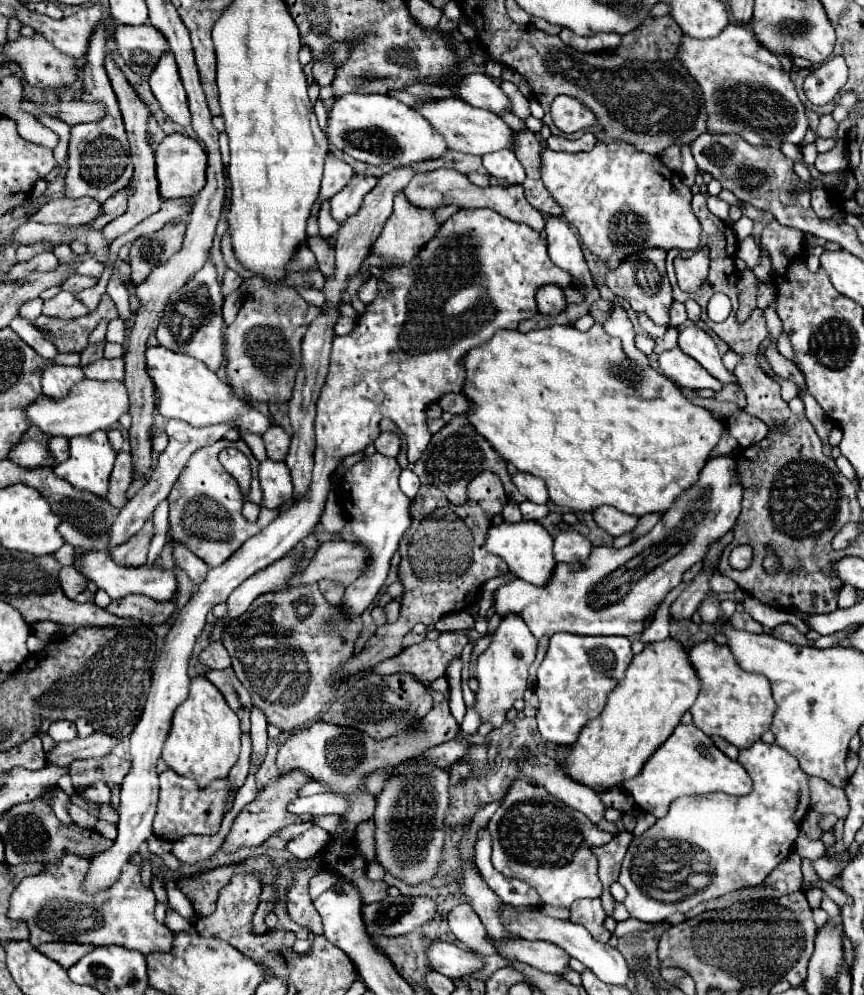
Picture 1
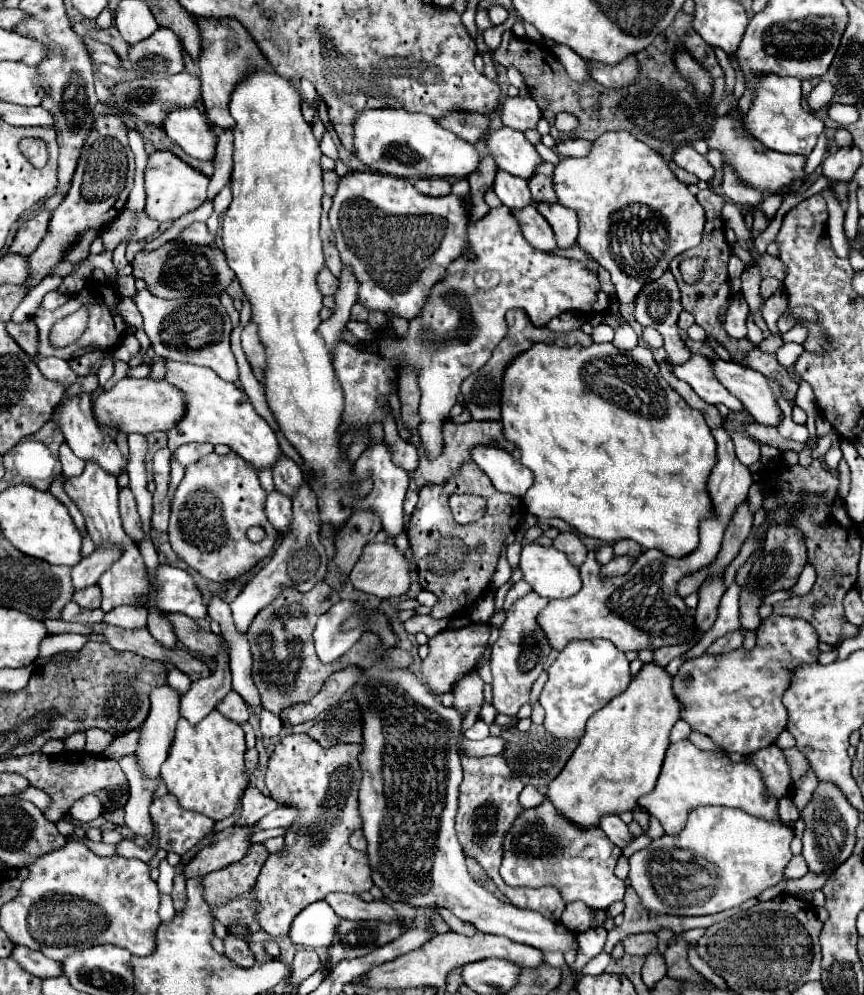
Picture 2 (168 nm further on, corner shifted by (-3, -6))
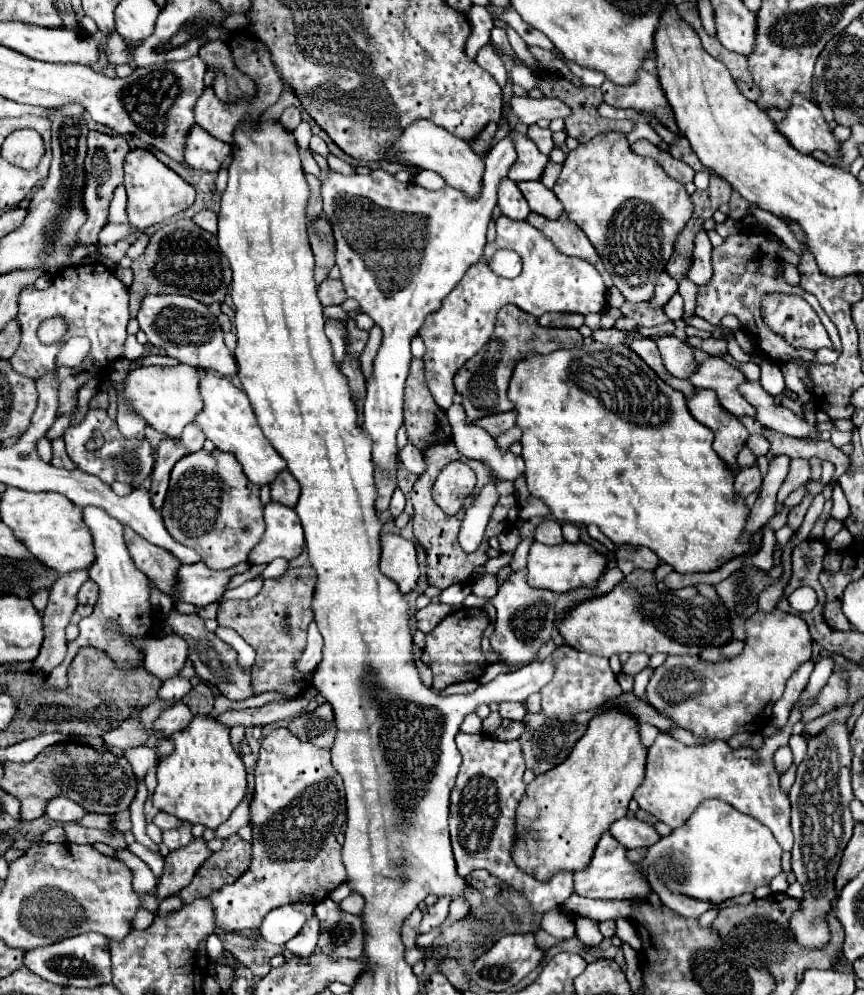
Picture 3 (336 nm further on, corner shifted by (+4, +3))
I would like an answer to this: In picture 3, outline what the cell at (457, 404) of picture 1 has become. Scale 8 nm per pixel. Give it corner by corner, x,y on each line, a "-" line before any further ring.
506,304
496,316
496,328
494,334
490,336
490,342
486,342
484,348
474,358
470,358
454,376
454,386
456,392
464,398
462,406
466,410
468,420
478,420
492,412
512,410
512,404
506,398
508,380
512,376
514,366
528,352
548,354
554,352
556,348
570,348
570,346
582,346
582,334
576,328
544,328
532,314
522,312
514,304

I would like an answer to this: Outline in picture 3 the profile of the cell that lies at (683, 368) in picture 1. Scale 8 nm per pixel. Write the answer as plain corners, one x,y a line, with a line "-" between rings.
710,356
696,366
696,370
688,376
688,380
696,388
714,390
722,408
734,416
754,416
754,408
744,400
740,392
736,392
736,384
744,380
742,372
722,358

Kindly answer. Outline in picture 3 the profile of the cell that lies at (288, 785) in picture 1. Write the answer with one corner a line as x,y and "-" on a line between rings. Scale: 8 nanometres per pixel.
196,838
188,846
170,852
164,858
164,872
160,884
156,886
156,894
160,898
178,894
180,888
192,882
192,876
210,854
212,852
208,850
208,842
204,838

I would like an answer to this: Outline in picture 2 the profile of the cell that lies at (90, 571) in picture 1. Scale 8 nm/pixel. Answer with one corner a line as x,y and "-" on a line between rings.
159,565
155,577
157,585
149,589
145,607
155,603
165,613
183,613
191,619
203,619
207,615
203,593
187,571
171,565

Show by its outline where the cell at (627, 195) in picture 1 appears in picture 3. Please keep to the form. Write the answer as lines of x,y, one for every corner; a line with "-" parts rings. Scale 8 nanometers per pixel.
602,132
590,142
580,144
576,150
568,152
560,178
552,190
564,204
568,218
576,222
576,226
596,248
598,256
612,276
614,286
622,292
622,296
628,302
650,300
656,278
660,272
664,272
678,234
692,218
692,198
686,192
684,184
670,178
656,160
632,152
624,132

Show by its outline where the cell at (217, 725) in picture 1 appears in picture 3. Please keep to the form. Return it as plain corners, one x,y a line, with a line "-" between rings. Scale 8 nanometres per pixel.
196,714
184,730
172,734
170,742
174,744
172,754
158,762
154,806
192,824
220,826
246,796
246,768
230,742
230,730
212,716

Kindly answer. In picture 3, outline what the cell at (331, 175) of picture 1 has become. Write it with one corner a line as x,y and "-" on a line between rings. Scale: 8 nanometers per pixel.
302,150
300,152
302,156
302,168
306,170
306,174
314,174
314,176
320,176
320,166
316,164
316,160
312,158
312,152
308,152
308,150

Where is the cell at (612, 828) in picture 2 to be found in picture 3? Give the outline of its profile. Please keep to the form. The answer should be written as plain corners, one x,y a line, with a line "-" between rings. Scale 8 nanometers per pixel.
626,816
610,826
610,834
616,840
620,840
624,848
644,848
660,838
650,824
642,824
638,818
626,818

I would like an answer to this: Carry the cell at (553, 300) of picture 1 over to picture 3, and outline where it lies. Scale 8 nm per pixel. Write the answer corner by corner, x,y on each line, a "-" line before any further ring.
552,312
538,318
540,326
556,326
556,328
580,328
584,324
582,314
568,314
568,312

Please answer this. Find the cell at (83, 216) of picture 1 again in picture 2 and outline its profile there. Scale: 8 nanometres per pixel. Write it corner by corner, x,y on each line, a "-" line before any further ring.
41,211
33,219
25,221
19,227
19,231
17,231
13,243
9,245
7,253
17,253
21,257
27,257
27,253
33,253
35,245
39,245
39,241
43,239
43,233
47,233
47,221
49,219
51,219
51,213

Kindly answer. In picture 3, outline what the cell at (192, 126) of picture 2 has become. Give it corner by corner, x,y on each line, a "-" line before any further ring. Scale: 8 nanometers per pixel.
194,124
184,138
184,160
192,168
216,172
220,162
230,156
232,146
210,136
202,126

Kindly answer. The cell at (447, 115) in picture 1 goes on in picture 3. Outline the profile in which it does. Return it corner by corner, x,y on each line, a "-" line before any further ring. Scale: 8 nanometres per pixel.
510,130
510,138
514,142
514,148
516,148
518,158
516,158
516,164
512,164
508,176
514,182
538,180
540,178
540,172
544,170
544,166
548,162
548,156
542,154
538,150
538,146
526,134
520,134
516,130

